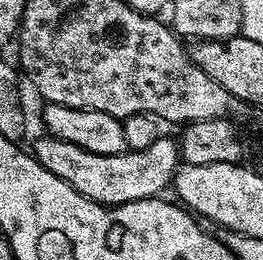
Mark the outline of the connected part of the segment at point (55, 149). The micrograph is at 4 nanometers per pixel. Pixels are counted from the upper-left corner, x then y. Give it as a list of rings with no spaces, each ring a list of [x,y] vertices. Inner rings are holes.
[[[42,135],[35,141],[33,156],[45,167],[45,171],[53,171],[57,179],[69,183],[81,195],[99,205],[108,207],[133,203],[137,199],[145,199],[162,194],[163,189],[174,180],[179,166],[181,154],[174,138],[161,135],[149,147],[139,152],[128,151],[117,155],[93,155],[93,151],[85,151],[85,147],[77,147],[77,143],[67,143],[65,139],[57,139],[50,135]]]

